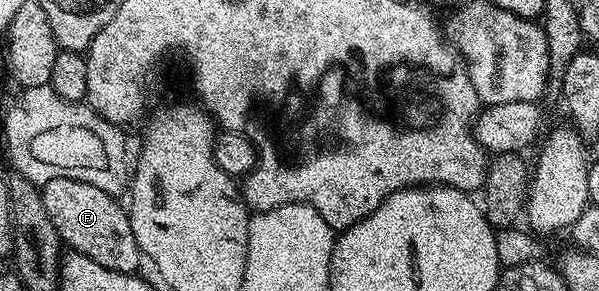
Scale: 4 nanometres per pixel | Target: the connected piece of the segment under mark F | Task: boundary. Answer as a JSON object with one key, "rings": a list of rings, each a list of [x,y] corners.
{"rings":[[[67,177],[52,179],[47,185],[41,186],[41,190],[44,207],[48,210],[48,219],[52,219],[59,237],[62,238],[63,246],[67,250],[80,255],[88,255],[88,259],[96,259],[100,267],[108,267],[112,271],[139,272],[138,264],[143,264],[144,261],[142,250],[136,243],[136,235],[132,235],[129,212],[119,198],[108,195],[108,191],[100,191],[100,187],[92,187],[92,183],[80,183],[80,179],[68,179]]]}

